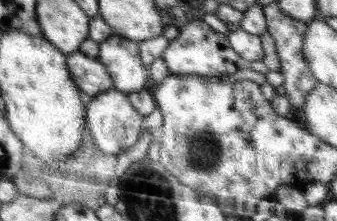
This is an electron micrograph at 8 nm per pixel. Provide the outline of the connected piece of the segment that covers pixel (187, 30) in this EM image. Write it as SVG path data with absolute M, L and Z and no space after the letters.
M194 19L179 28L179 34L163 51L162 59L170 74L193 74L200 76L221 77L234 74L251 65L231 49L228 36L216 32L202 19Z

